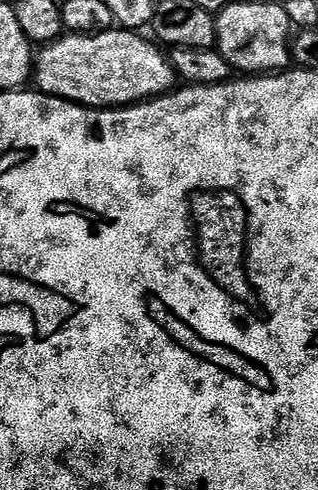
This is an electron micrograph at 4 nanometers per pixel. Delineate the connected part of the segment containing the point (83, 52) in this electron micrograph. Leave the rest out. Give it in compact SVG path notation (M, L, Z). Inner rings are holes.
M112 30L96 36L64 34L38 49L33 69L34 87L46 96L56 96L87 108L125 108L156 96L166 96L176 87L177 77L168 53L158 43L148 40L135 30Z

